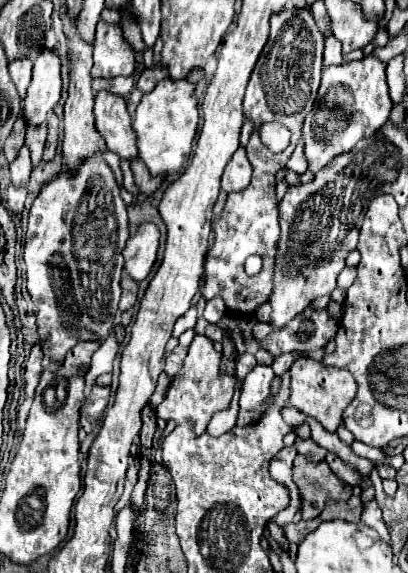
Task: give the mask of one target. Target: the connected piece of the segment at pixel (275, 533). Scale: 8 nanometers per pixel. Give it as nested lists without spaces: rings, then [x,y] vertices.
[[[270,520],[267,527],[268,527],[268,533],[270,535],[270,538],[275,540],[280,545],[282,550],[288,551],[289,541],[285,536],[283,536],[282,529],[276,528],[276,524],[272,520]]]

